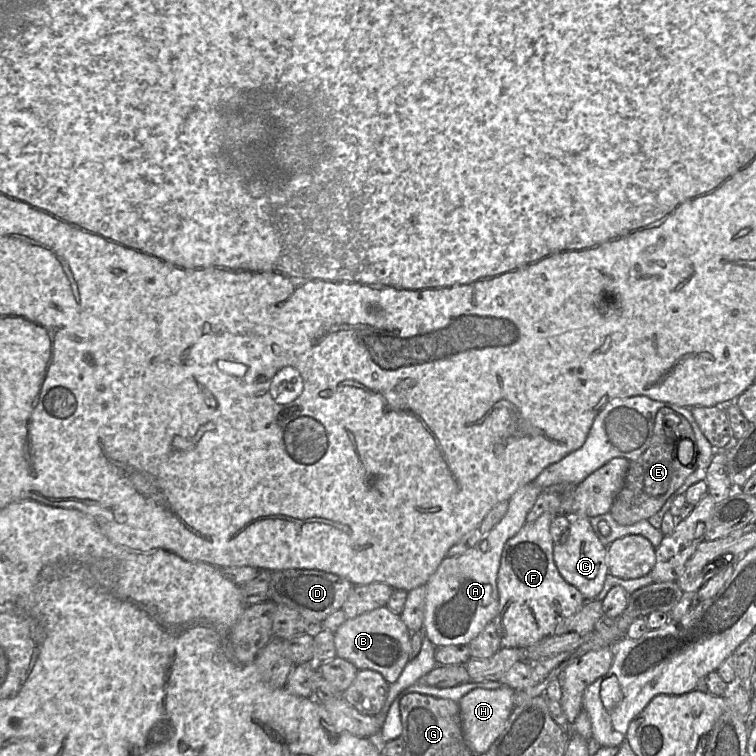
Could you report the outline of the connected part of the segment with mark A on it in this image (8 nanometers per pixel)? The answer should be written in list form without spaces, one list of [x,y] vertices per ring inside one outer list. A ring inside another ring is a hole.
[[[528,483],[519,488],[510,498],[508,510],[500,522],[472,549],[455,557],[445,557],[436,572],[425,584],[423,634],[435,647],[468,645],[483,631],[488,623],[493,622],[498,613],[499,594],[497,578],[502,551],[506,542],[515,536],[526,523],[527,514],[542,490],[543,488],[534,483]]]

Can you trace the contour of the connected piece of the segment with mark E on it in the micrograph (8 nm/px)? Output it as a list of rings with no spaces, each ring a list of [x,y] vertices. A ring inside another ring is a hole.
[[[664,408],[658,410],[653,428],[653,435],[648,448],[642,453],[636,460],[630,462],[628,471],[625,476],[623,486],[616,496],[611,509],[610,514],[613,519],[619,525],[633,525],[641,520],[647,520],[654,514],[656,514],[667,499],[680,488],[687,477],[691,475],[697,468],[698,462],[698,448],[696,445],[696,439],[694,437],[693,429],[688,420],[681,414],[675,412],[670,408]],[[687,438],[694,443],[693,458],[688,466],[682,465],[677,457],[677,446],[681,439]]]

